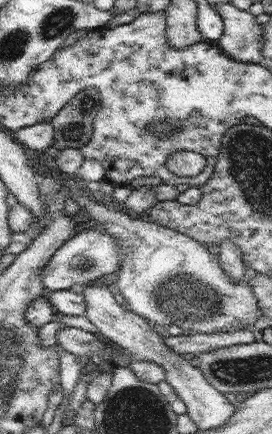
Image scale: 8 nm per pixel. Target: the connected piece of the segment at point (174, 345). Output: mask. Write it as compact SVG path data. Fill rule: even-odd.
M246 328L216 333L196 334L192 332L190 336L168 336L163 341L172 352L180 355L192 353L197 356L200 353L212 352L222 347L250 344L255 341L255 337L250 328Z

